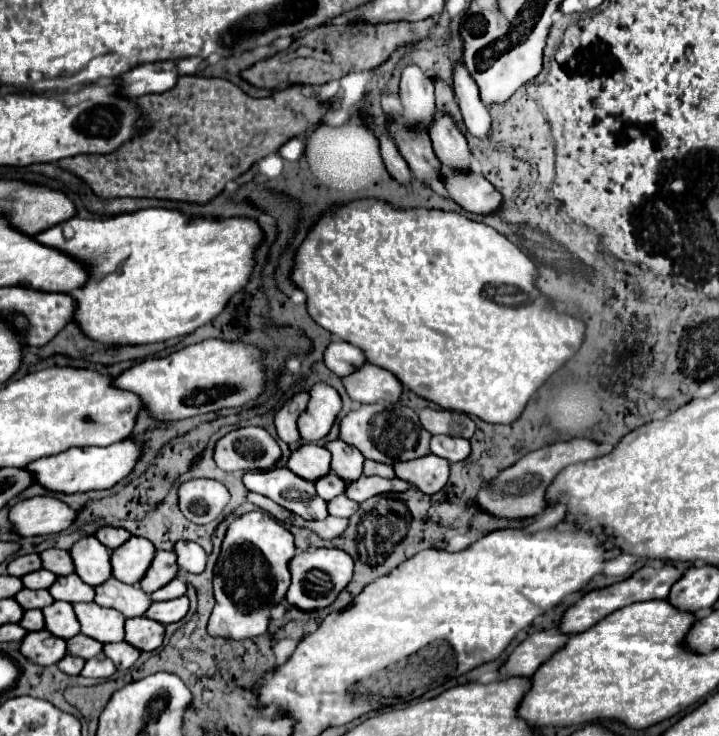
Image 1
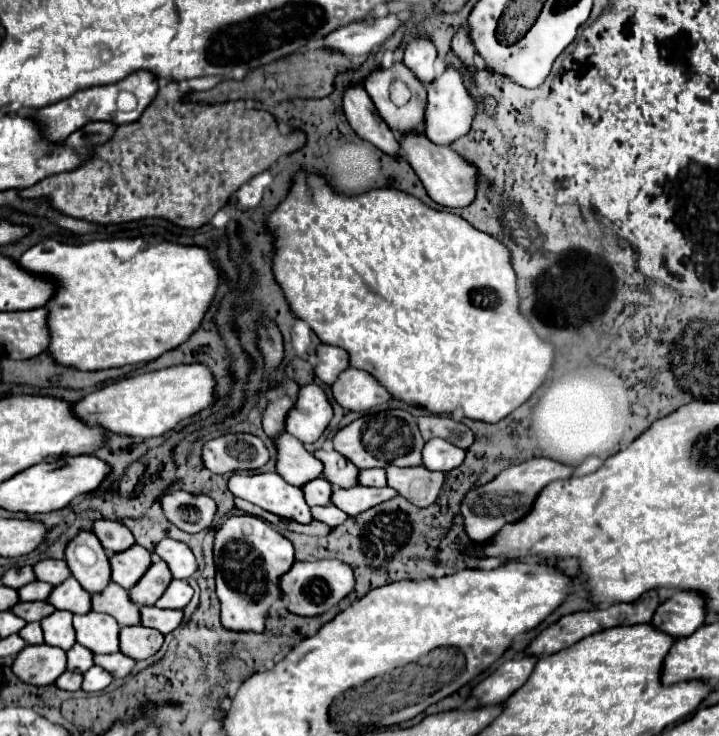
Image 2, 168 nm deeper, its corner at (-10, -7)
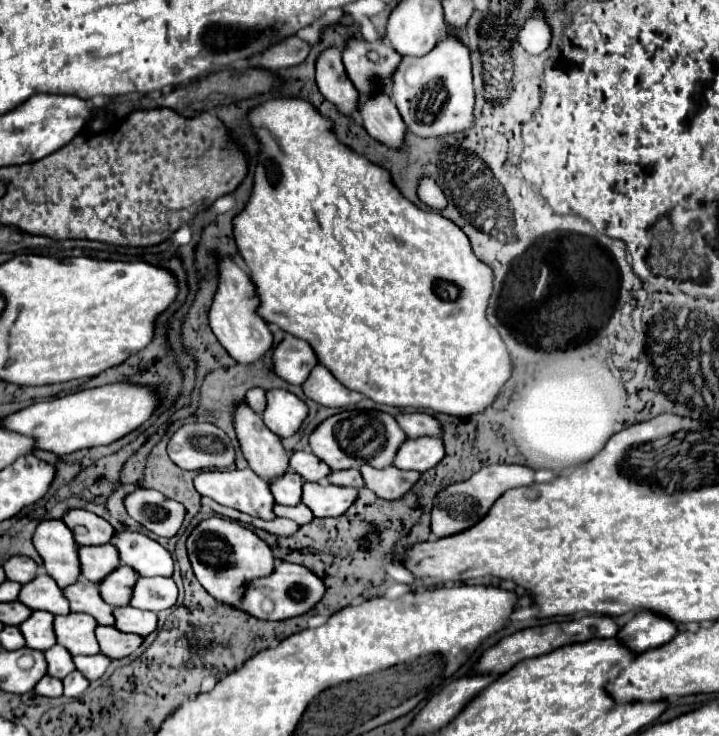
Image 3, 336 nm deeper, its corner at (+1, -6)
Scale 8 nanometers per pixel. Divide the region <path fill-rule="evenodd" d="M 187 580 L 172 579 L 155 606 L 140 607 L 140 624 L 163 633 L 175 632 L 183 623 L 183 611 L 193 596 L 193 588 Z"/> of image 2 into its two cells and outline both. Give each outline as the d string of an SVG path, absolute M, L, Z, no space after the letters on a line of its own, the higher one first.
M172 579L168 588L157 599L155 607L168 610L184 609L193 596L193 588L188 583L187 580Z
M155 606L140 607L140 624L143 627L156 629L163 633L175 632L183 623L182 610L159 609Z

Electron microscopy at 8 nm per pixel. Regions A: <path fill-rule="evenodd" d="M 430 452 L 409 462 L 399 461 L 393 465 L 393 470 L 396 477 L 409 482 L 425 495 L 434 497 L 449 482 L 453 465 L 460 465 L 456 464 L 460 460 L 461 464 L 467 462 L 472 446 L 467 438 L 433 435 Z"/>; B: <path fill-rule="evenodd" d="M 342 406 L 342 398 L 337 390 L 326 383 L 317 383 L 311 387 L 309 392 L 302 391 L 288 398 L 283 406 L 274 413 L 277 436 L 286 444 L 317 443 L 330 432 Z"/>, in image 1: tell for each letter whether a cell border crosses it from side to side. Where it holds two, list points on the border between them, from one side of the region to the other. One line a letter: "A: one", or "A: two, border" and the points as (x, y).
A: two, border (431, 453), (443, 457), (453, 464)
B: two, border (308, 392), (308, 403), (297, 417), (297, 428), (301, 437), (301, 443)

